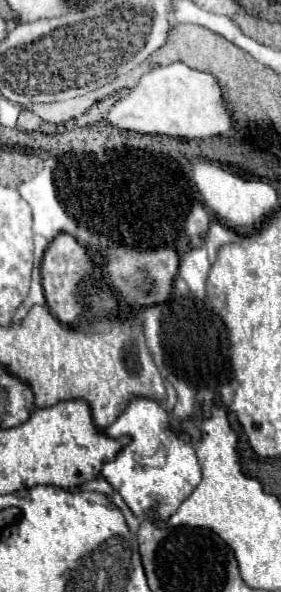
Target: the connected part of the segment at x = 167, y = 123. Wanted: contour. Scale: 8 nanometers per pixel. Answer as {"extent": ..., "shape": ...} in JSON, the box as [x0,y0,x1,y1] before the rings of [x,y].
{"extent":[105,62,233,138],"shape":[[[183,62],[159,66],[147,72],[139,84],[115,102],[105,122],[141,134],[167,134],[181,138],[211,138],[233,128],[233,112],[223,98],[219,80],[203,70],[189,68]]]}

